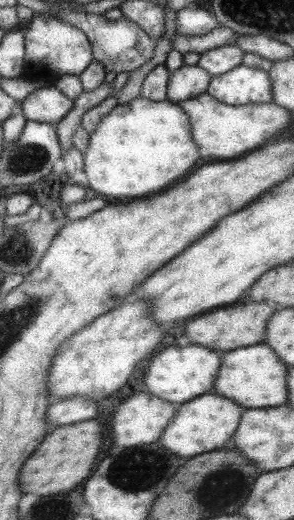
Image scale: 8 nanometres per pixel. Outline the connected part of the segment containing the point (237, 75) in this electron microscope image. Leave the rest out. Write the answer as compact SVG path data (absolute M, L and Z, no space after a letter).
M239 65L229 72L212 76L207 94L233 106L273 102L269 73L261 68Z

